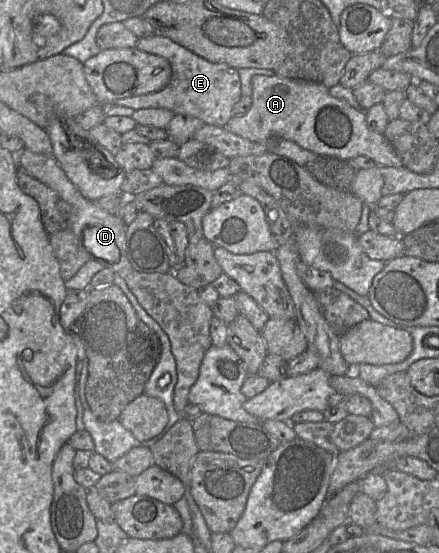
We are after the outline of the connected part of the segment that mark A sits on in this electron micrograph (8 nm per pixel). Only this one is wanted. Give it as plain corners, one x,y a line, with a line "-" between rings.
255,75
251,82
251,108
242,116
233,116
226,125
235,135
255,143
269,139
289,140
318,156
342,160
367,156
379,167
403,166
383,133
369,129
365,110
353,108
348,102
331,96
323,84
277,75

